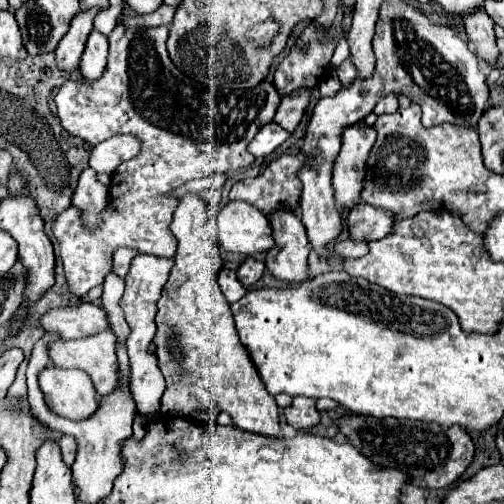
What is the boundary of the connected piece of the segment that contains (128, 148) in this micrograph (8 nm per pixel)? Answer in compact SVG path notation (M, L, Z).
M113 136L109 140L103 140L101 144L93 146L91 150L91 158L89 158L89 166L95 172L105 172L105 174L113 174L113 170L125 162L131 160L139 154L141 150L141 142L135 136Z

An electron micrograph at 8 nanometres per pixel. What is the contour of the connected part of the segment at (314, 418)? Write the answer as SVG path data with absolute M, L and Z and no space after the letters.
M295 396L293 404L283 408L283 414L287 416L287 422L295 430L309 430L319 424L319 412L315 408L315 400L307 396Z

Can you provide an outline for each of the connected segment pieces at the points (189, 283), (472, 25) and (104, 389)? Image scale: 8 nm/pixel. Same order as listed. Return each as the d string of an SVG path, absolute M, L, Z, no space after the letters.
M185 194L171 224L171 230L179 240L173 258L175 266L163 286L155 318L155 354L167 382L161 398L161 414L187 416L187 412L203 408L203 390L211 390L211 402L229 412L235 424L245 432L281 438L275 398L265 390L247 348L241 346L229 304L217 286L217 274L223 268L223 260L215 234L205 228L207 222L209 214L205 202L197 194Z
M475 10L471 16L463 18L467 38L475 44L475 54L479 60L493 64L499 58L499 48L495 46L495 32L493 32L493 20L487 16L487 12Z
M111 330L99 332L89 338L81 338L81 340L57 340L49 346L49 356L51 356L53 364L59 368L79 368L79 370L87 372L89 378L93 380L93 386L99 392L99 396L107 396L109 392L113 392L113 388L117 388L117 380L119 380L117 378L115 342L117 340Z

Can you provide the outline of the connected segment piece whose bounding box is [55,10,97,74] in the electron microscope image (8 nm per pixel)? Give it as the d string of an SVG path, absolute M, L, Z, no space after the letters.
M93 10L79 12L75 16L75 20L71 22L67 36L59 42L59 46L55 50L55 58L57 58L57 68L61 68L63 72L71 74L71 72L79 70L79 60L81 60L81 54L85 50L87 36L93 30L95 16L97 16L97 12L93 12Z

